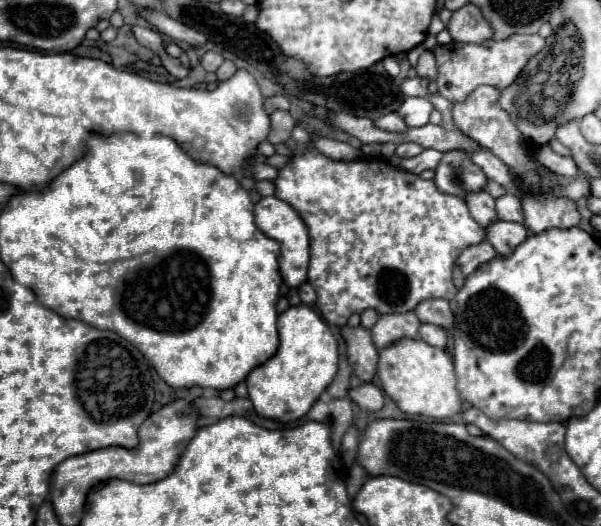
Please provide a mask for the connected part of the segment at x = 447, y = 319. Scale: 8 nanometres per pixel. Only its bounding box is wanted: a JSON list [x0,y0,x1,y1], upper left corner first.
[414,298,454,330]

